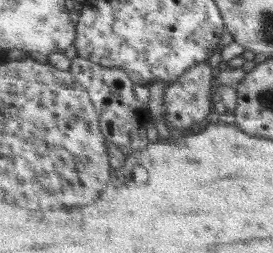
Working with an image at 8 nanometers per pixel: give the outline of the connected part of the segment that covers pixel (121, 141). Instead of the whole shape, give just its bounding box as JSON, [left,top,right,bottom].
[72,57,150,155]

